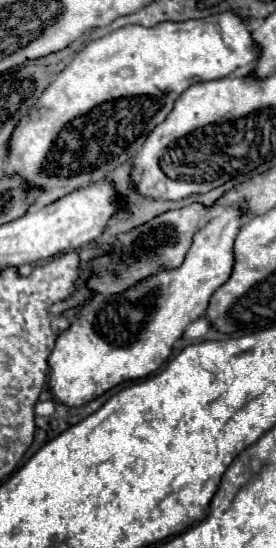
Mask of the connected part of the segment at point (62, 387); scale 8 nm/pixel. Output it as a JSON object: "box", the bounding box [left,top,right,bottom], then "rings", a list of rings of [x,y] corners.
{"box":[46,208,244,406],"rings":[[[224,208],[196,232],[192,248],[188,250],[188,256],[180,268],[172,272],[160,272],[160,276],[152,276],[152,280],[144,280],[144,284],[136,284],[136,288],[130,288],[120,296],[100,296],[90,302],[82,310],[84,314],[80,314],[70,324],[70,328],[56,338],[56,346],[48,356],[50,374],[46,386],[52,392],[54,400],[66,406],[84,406],[110,388],[118,386],[120,382],[140,380],[154,374],[170,356],[172,344],[182,336],[184,328],[204,316],[212,292],[228,280],[234,264],[232,244],[242,226],[242,218],[244,214],[240,210]]]}

